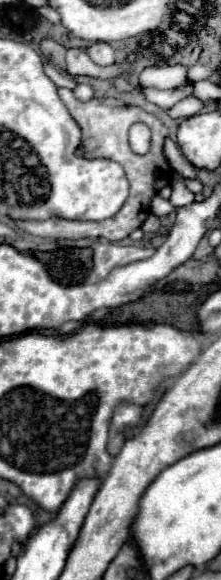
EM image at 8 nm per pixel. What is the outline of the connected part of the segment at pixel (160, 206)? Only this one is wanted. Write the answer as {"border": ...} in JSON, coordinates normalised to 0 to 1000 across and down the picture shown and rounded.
{"border":[[[729,336],[692,340],[692,347],[683,347],[683,367],[692,371],[765,371],[774,364],[783,364],[783,353],[756,343],[738,343]]]}

